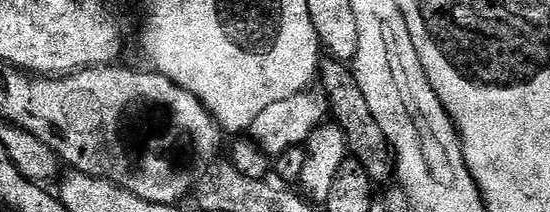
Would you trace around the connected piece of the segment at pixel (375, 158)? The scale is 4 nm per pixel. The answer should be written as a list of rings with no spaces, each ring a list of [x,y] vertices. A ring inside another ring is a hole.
[[[325,58],[320,61],[319,67],[319,83],[321,82],[321,92],[327,99],[328,111],[332,116],[332,119],[339,125],[343,133],[346,135],[348,144],[348,153],[361,162],[362,168],[369,174],[372,183],[379,184],[379,182],[387,181],[390,176],[395,172],[395,162],[393,159],[393,153],[390,149],[388,139],[385,138],[385,132],[381,126],[378,125],[376,118],[373,116],[373,112],[369,110],[369,102],[365,99],[365,94],[361,91],[361,86],[358,86],[357,80],[354,75],[354,71],[342,61]]]

